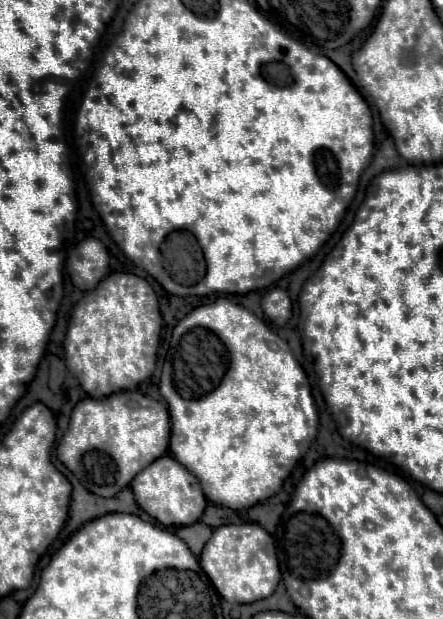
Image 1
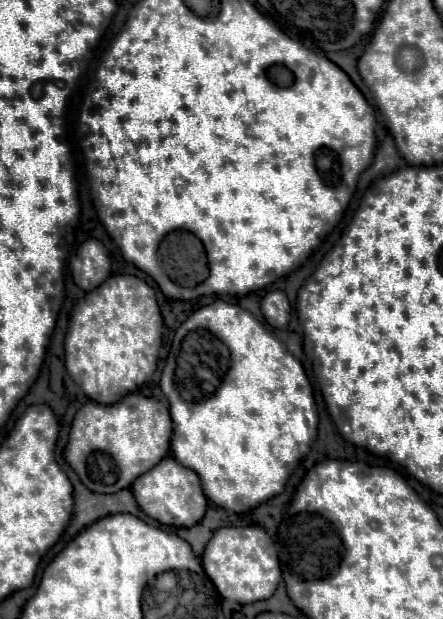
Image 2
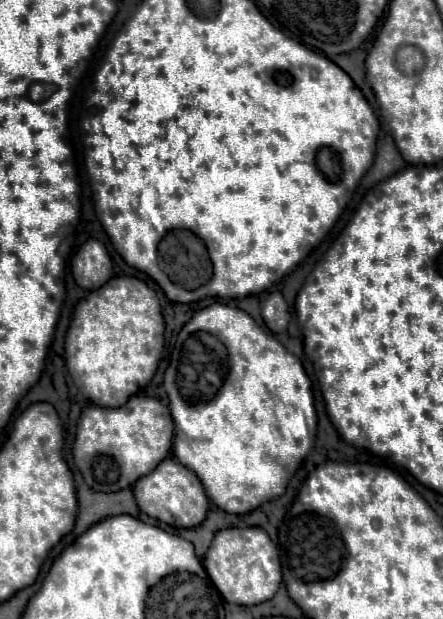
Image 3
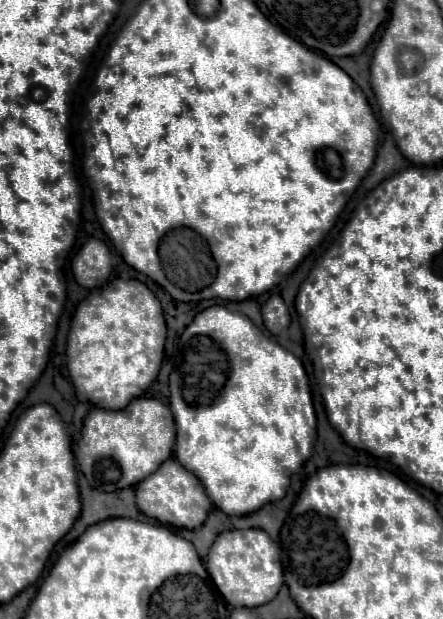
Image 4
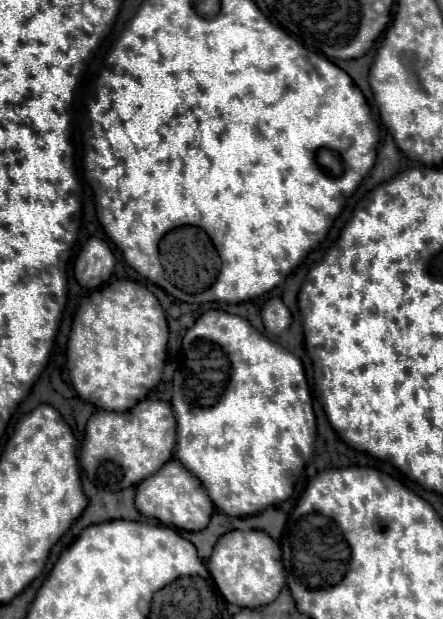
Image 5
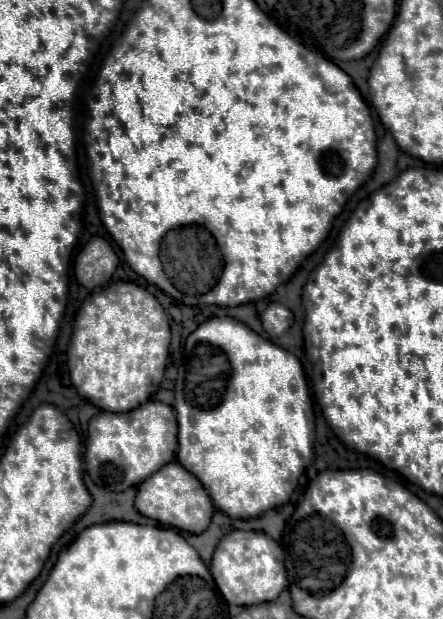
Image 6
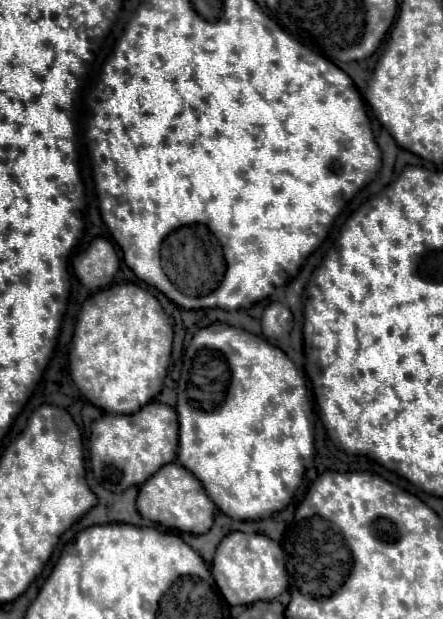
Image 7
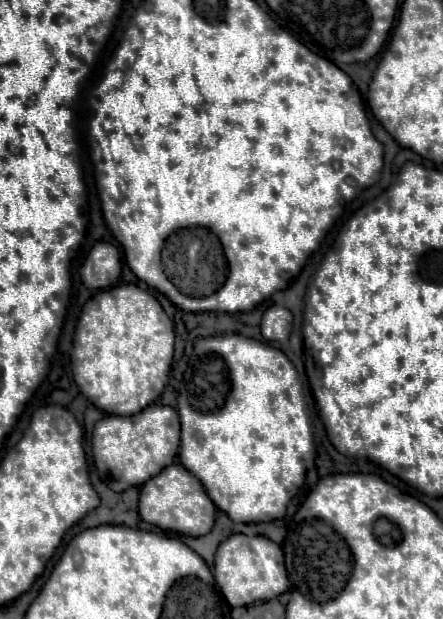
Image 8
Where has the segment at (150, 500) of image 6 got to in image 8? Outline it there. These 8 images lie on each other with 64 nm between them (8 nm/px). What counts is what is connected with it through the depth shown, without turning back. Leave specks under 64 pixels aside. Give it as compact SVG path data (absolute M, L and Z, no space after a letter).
M180 464L166 466L158 476L150 478L142 490L140 490L140 516L144 522L154 524L166 532L176 532L184 536L204 536L210 532L214 518L216 518L216 506L206 496L206 490L186 468Z

